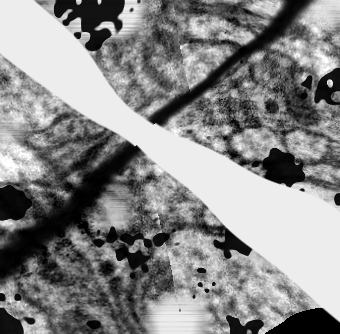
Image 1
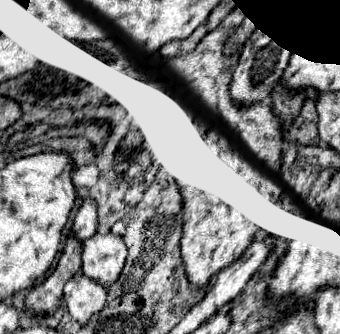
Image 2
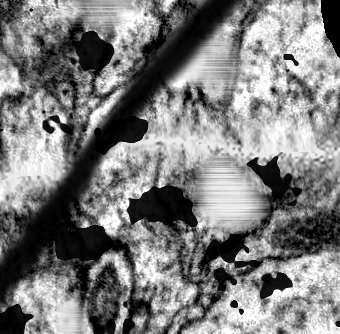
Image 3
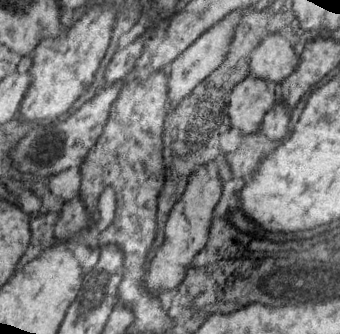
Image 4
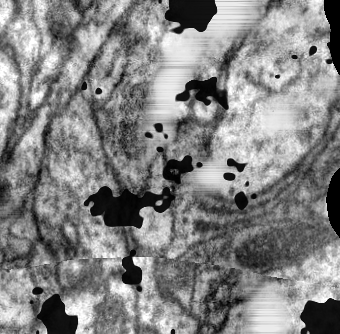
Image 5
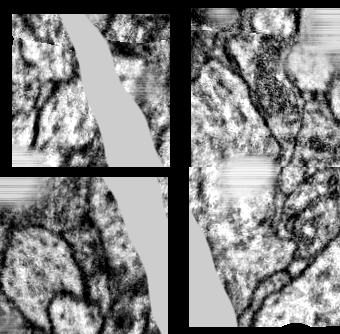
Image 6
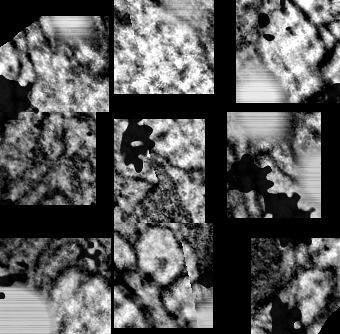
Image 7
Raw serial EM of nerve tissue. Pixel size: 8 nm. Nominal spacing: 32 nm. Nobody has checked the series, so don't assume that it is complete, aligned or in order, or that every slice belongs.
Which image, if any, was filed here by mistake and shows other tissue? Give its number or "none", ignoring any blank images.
none

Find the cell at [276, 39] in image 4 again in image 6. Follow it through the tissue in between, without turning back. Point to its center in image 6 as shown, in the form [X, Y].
[275, 20]

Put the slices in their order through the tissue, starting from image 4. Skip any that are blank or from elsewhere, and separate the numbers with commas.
4, 5, 1, 3, 2, 7, 6

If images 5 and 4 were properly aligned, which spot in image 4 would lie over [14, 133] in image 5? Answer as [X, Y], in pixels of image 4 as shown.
[86, 94]

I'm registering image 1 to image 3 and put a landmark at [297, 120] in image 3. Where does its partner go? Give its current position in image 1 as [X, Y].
[202, 297]

